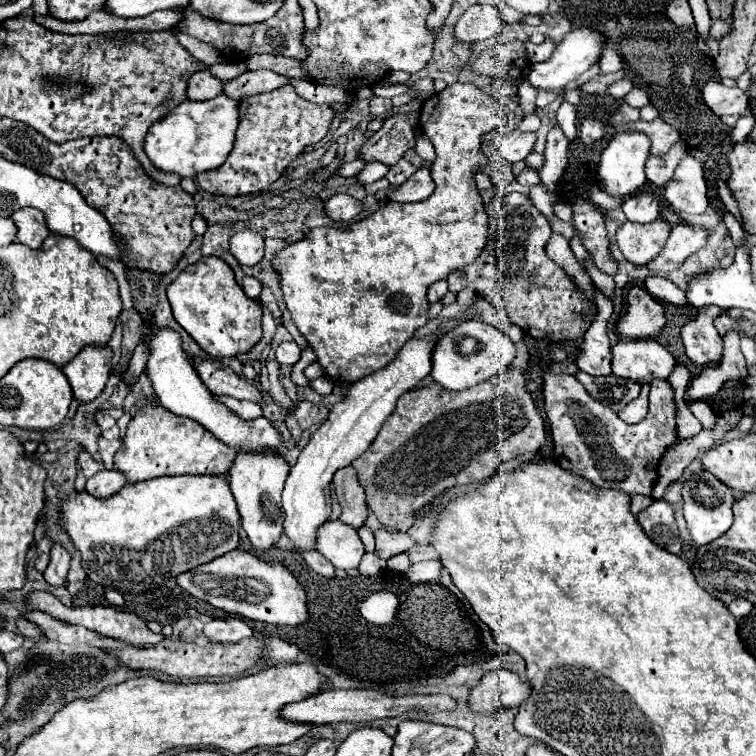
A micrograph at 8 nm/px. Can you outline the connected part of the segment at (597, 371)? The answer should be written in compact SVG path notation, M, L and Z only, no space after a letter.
M594 285L596 305L598 305L598 317L586 331L580 347L578 347L578 359L576 365L580 371L586 371L588 375L610 375L610 341L606 335L606 321L612 315L612 301Z

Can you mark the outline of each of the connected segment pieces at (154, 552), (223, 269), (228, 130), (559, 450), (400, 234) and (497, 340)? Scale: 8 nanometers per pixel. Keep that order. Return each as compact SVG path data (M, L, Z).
M182 475L182 477L156 477L126 485L110 499L96 499L92 495L76 493L64 499L62 525L72 537L76 549L82 553L82 565L90 579L98 579L104 587L114 587L122 593L142 593L156 589L162 579L176 577L196 565L208 563L224 553L230 553L240 543L240 513L230 491L228 475Z
M202 257L166 287L174 319L214 359L246 355L262 339L262 305L246 297L232 269L220 257Z
M224 93L210 101L186 99L148 129L144 151L160 171L176 173L180 177L196 177L198 173L216 169L226 161L234 145L236 127L238 103Z
M540 365L540 369L544 379L542 393L546 401L546 417L550 421L554 457L558 465L602 489L650 495L654 483L658 481L658 473L652 465L658 463L666 447L678 439L674 419L676 405L670 383L656 379L650 389L650 409L646 419L636 425L628 425L610 407L592 399L574 375L554 373L550 365Z
M454 83L440 93L434 93L434 97L422 103L420 111L422 131L434 143L436 155L448 155L436 157L430 167L434 182L438 185L436 191L420 203L388 201L382 209L348 228L312 229L300 241L288 243L280 249L272 259L272 267L280 277L284 303L294 325L316 353L316 359L326 369L326 375L334 381L358 381L382 369L386 365L386 357L396 357L404 343L412 339L414 331L428 321L428 287L440 279L446 279L450 271L458 271L460 267L472 263L486 243L488 213L472 177L479 167L486 166L484 153L480 151L482 135L506 125L506 113L494 97L466 83Z
M462 321L436 341L432 349L430 377L448 391L462 391L498 373L504 373L510 367L512 359L514 359L514 345L502 331L482 321Z

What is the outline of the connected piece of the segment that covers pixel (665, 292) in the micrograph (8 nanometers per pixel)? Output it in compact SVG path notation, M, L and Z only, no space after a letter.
M652 275L646 279L646 291L650 295L654 295L660 301L668 301L676 307L686 307L686 295L682 289L678 289L670 279L660 277L660 275Z

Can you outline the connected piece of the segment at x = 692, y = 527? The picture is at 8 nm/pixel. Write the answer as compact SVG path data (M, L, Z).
M698 471L696 475L688 477L688 481L682 485L682 499L684 499L684 519L696 545L708 545L732 527L732 505L736 497L732 489L724 487L724 483L720 483L710 471Z

